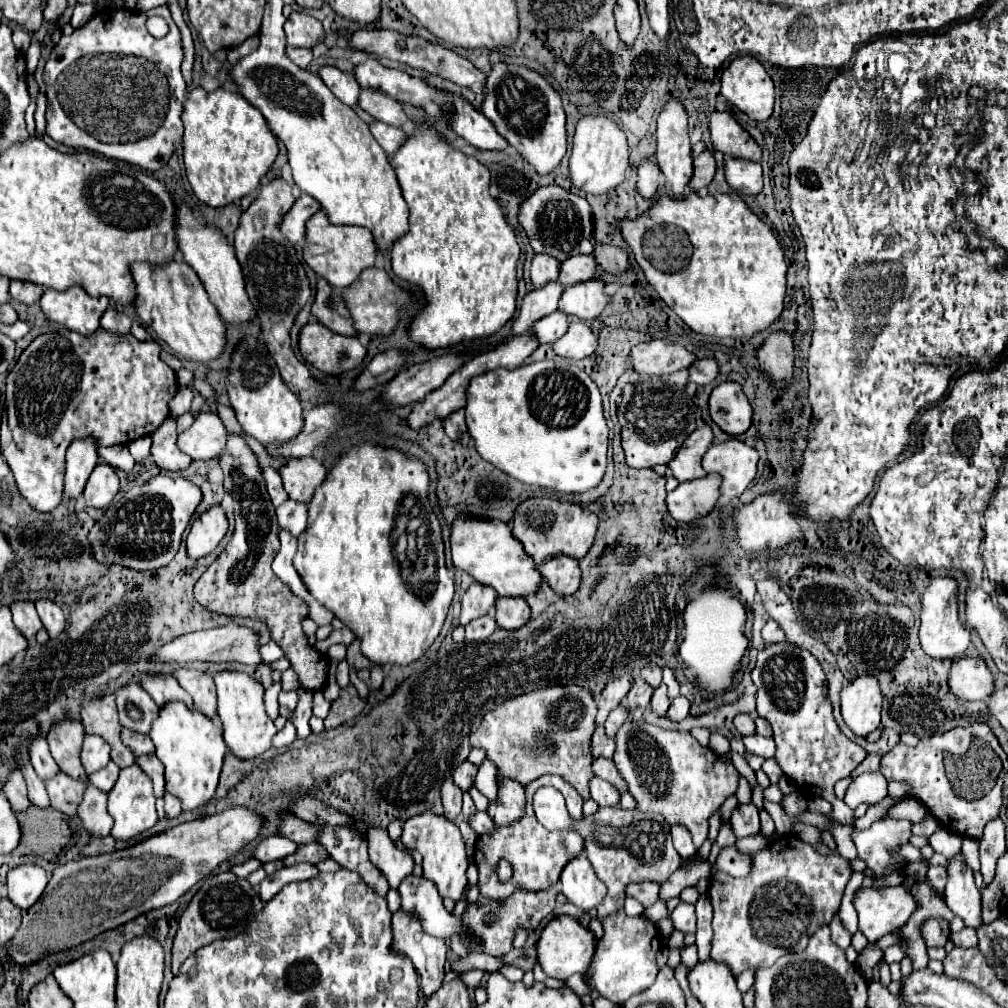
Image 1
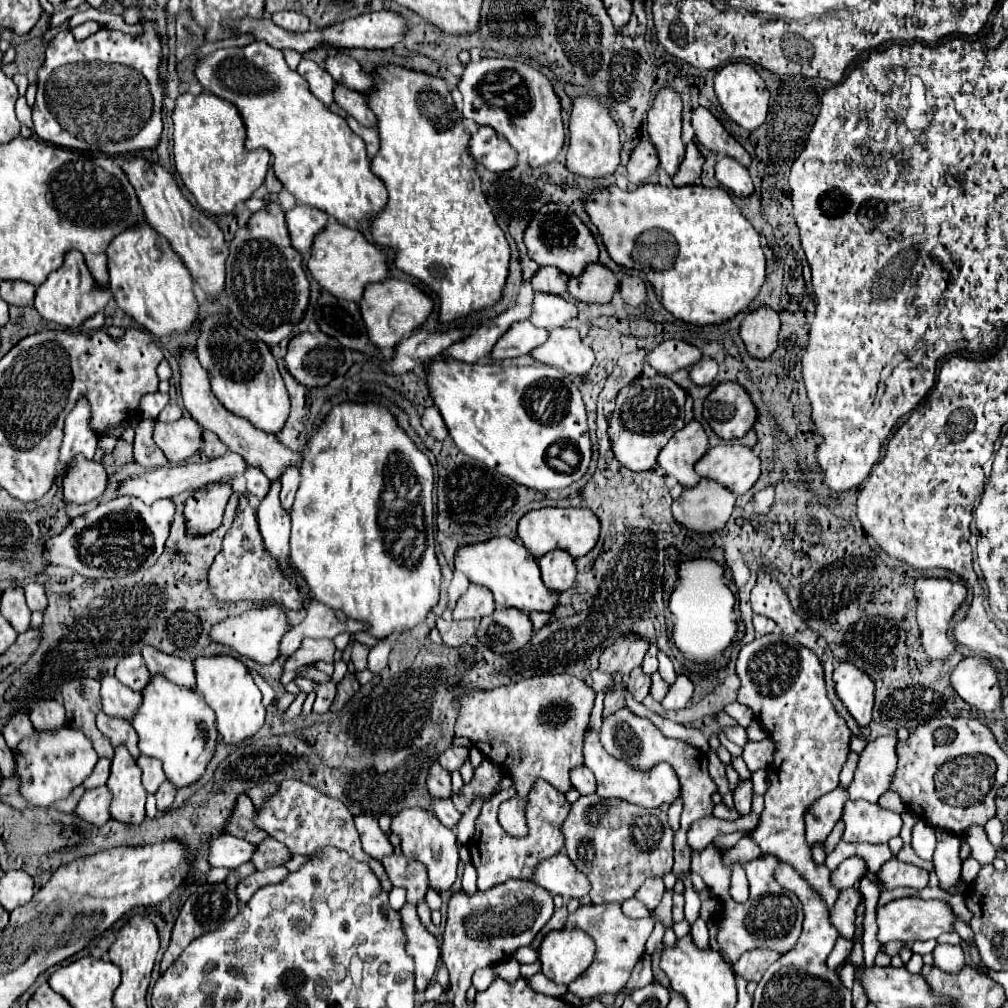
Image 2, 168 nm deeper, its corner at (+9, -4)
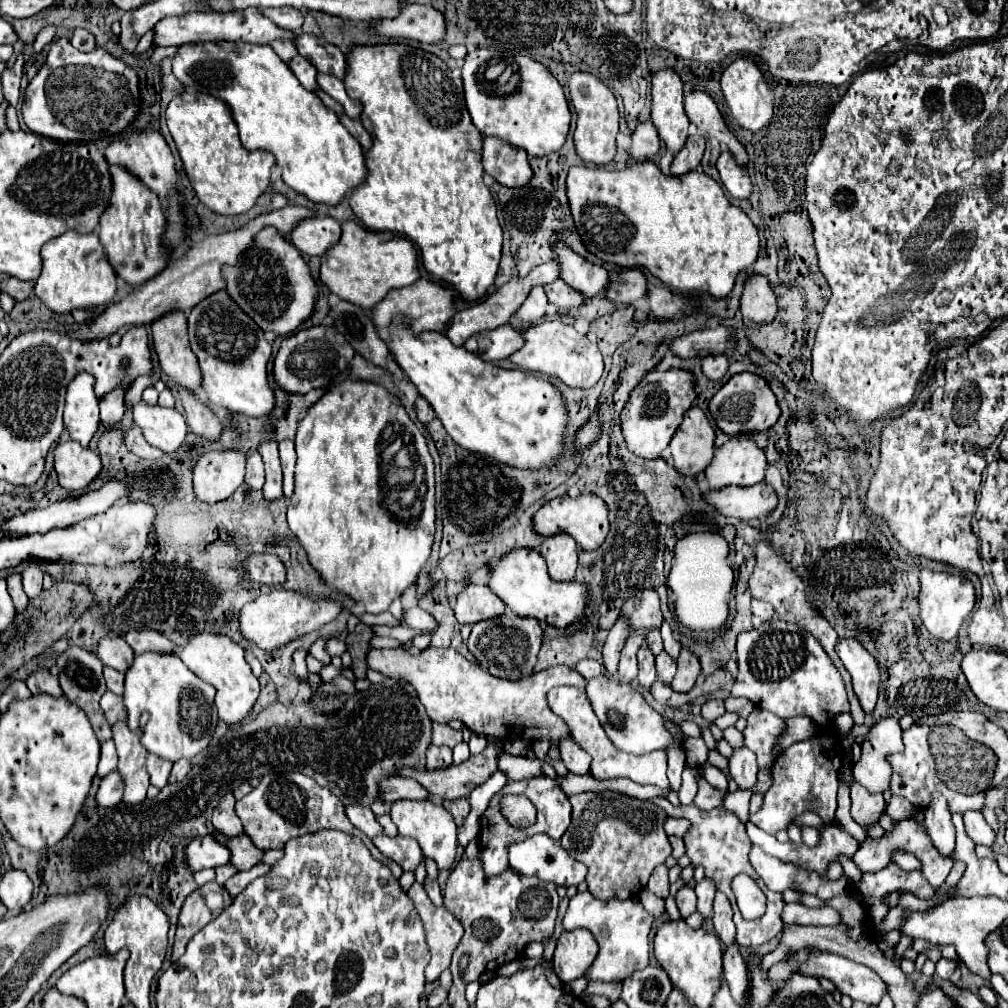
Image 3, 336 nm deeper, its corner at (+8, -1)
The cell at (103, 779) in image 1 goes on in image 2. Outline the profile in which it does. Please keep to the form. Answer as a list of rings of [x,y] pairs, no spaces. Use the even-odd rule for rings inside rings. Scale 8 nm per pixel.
[[[99,758],[93,774],[83,782],[85,788],[97,788],[97,786],[103,786],[109,778],[109,766],[111,766],[111,760],[109,758]]]

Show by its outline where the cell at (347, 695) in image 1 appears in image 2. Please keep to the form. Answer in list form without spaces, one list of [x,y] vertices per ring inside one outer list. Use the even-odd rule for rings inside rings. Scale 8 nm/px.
[[[355,672],[345,674],[345,678],[343,678],[343,680],[339,682],[339,686],[337,686],[337,696],[335,696],[333,704],[331,704],[331,712],[339,712],[339,710],[345,706],[345,702],[347,702],[357,690],[359,690],[359,682],[357,682],[357,678],[355,678]]]

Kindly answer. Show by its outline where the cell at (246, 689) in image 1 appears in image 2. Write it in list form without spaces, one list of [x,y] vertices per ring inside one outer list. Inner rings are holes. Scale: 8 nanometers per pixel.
[[[229,654],[203,656],[193,662],[197,690],[205,696],[205,702],[215,712],[215,724],[225,742],[237,744],[255,734],[265,722],[265,708],[261,704],[261,690],[253,682],[249,670],[241,660]]]

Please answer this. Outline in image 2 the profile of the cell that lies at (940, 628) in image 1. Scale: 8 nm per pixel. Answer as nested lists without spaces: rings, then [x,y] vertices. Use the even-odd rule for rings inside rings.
[[[919,578],[915,582],[915,596],[917,596],[917,622],[921,630],[923,648],[931,658],[943,660],[955,650],[955,644],[949,640],[947,630],[955,610],[967,598],[967,588],[963,582],[951,582],[947,578]]]

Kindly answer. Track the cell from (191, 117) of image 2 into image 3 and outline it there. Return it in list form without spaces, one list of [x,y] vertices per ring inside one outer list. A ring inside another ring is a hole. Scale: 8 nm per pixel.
[[[180,93],[166,109],[166,123],[176,141],[186,175],[206,207],[222,215],[238,215],[254,207],[256,199],[270,185],[274,159],[268,151],[246,151],[242,147],[232,111],[222,99],[204,93]]]

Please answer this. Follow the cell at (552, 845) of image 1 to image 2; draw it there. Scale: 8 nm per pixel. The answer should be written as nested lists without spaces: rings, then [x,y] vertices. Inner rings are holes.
[[[535,780],[531,790],[529,790],[529,804],[527,804],[527,822],[529,822],[529,836],[525,838],[511,838],[505,834],[497,820],[497,810],[499,804],[505,802],[507,798],[513,798],[517,794],[515,788],[499,790],[495,796],[491,796],[485,804],[483,810],[475,822],[475,834],[469,840],[467,848],[471,852],[471,860],[477,868],[477,888],[479,890],[489,890],[491,886],[503,884],[507,880],[531,880],[533,870],[539,860],[549,858],[557,854],[563,848],[563,834],[561,826],[569,814],[571,804],[565,800],[565,794],[555,790],[549,782],[545,780]]]

